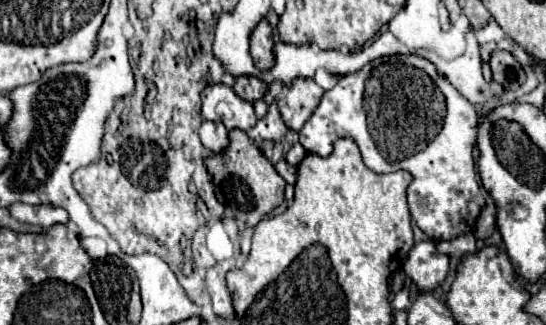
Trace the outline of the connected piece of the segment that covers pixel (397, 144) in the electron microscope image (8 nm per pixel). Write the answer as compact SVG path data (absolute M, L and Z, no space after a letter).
M382 57L364 65L356 73L344 75L336 87L324 93L320 105L300 131L300 143L306 151L326 157L332 153L332 143L338 137L352 137L360 147L364 163L372 171L410 171L414 177L408 185L408 205L412 219L432 241L440 241L472 231L478 213L484 207L484 197L476 179L476 167L472 159L476 145L476 129L478 117L474 105L468 103L468 99L464 99L452 85L448 99L440 85L434 83L426 71L412 65L404 65L398 57Z

